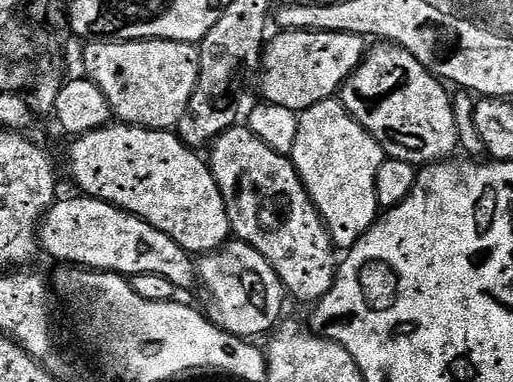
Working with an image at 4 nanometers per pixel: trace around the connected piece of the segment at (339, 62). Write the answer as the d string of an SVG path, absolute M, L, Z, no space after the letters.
M280 31L275 35L266 41L258 73L262 99L297 113L309 106L317 106L317 102L332 99L369 51L368 41L353 34Z

